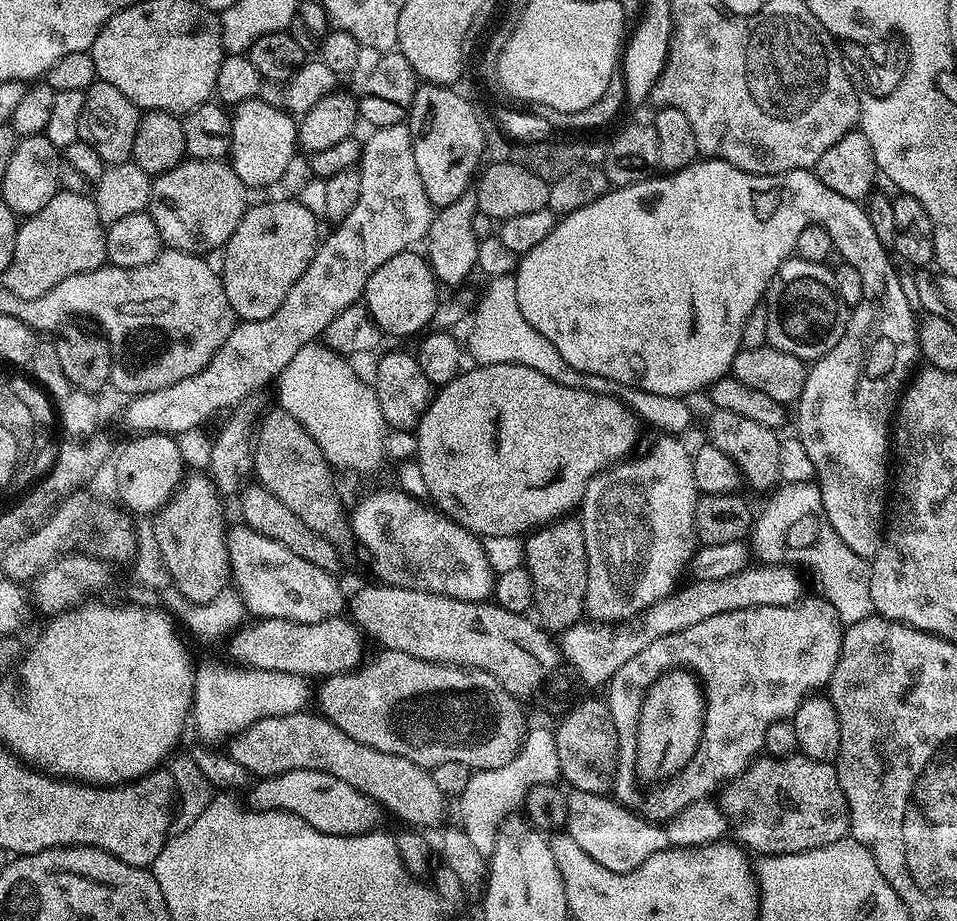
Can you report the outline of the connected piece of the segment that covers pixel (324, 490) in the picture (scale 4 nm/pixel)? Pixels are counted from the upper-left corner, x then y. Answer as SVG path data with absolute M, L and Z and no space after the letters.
M273 406L261 420L259 417L254 428L252 471L259 487L270 490L270 494L274 494L274 498L278 498L278 502L282 502L282 506L294 510L294 514L298 514L298 518L302 522L306 522L306 526L310 526L321 534L331 533L331 528L339 526L340 492L336 489L337 473L322 454L318 442L314 442L314 438L310 438L308 431L285 408Z

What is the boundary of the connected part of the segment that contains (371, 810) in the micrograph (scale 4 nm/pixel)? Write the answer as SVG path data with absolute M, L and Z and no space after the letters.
M290 770L286 774L266 776L255 781L256 785L248 792L247 807L254 812L289 812L298 818L305 820L314 830L331 836L357 836L363 832L373 831L382 817L382 809L379 804L354 790L354 786L342 782L342 778L334 778L334 774L322 770Z

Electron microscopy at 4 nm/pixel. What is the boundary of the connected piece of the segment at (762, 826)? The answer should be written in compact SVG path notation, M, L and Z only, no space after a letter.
M799 754L795 756L788 756L785 758L760 758L753 763L752 767L743 772L741 776L736 777L731 781L719 793L718 803L721 810L728 817L731 825L734 827L734 834L736 830L735 839L739 841L741 845L749 853L759 854L761 857L765 856L785 856L786 854L798 854L799 852L809 852L815 848L821 848L822 846L830 846L834 842L845 839L849 835L850 829L848 826L848 803L846 802L846 794L842 790L840 785L840 779L836 773L835 763L827 764L826 762L818 762L817 760L811 760L805 756Z

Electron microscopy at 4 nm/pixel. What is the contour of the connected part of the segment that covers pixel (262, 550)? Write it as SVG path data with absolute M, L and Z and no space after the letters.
M237 524L237 528L229 527L226 532L232 567L230 580L241 605L245 609L248 607L253 617L309 624L331 620L345 609L346 592L344 596L339 582L331 573L318 570L314 562L298 558L298 554L286 550L286 546L258 534L247 524Z

